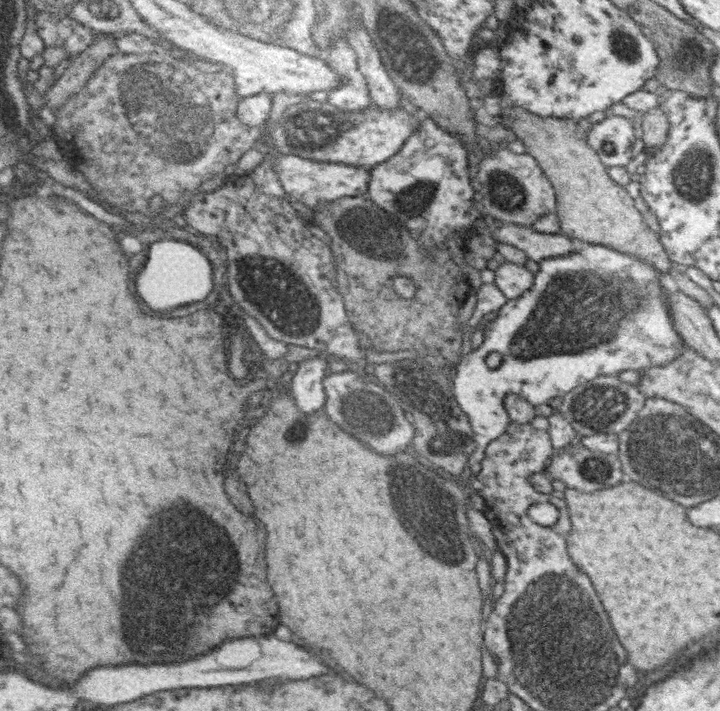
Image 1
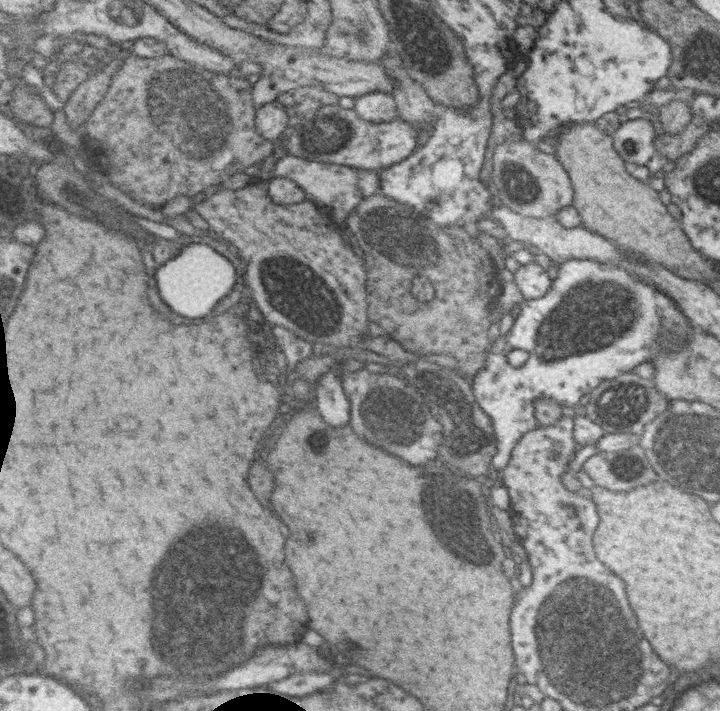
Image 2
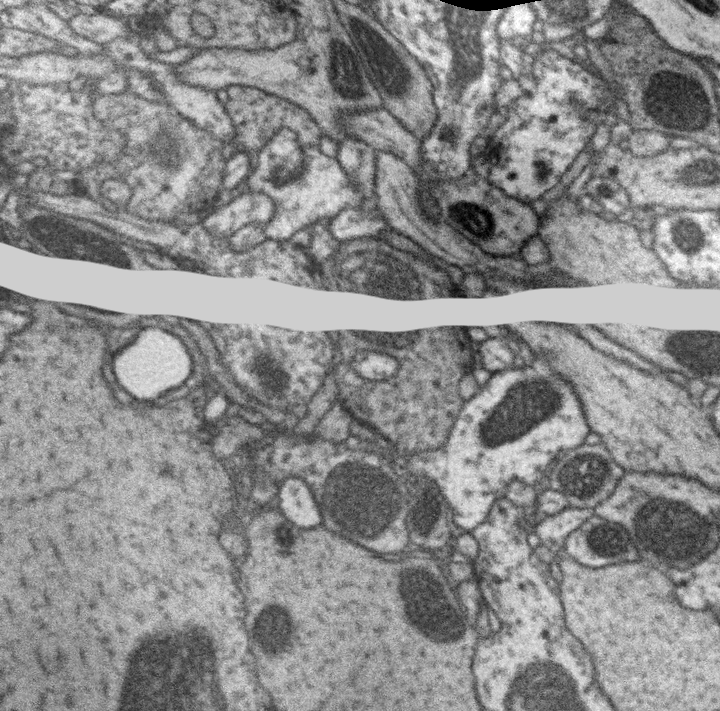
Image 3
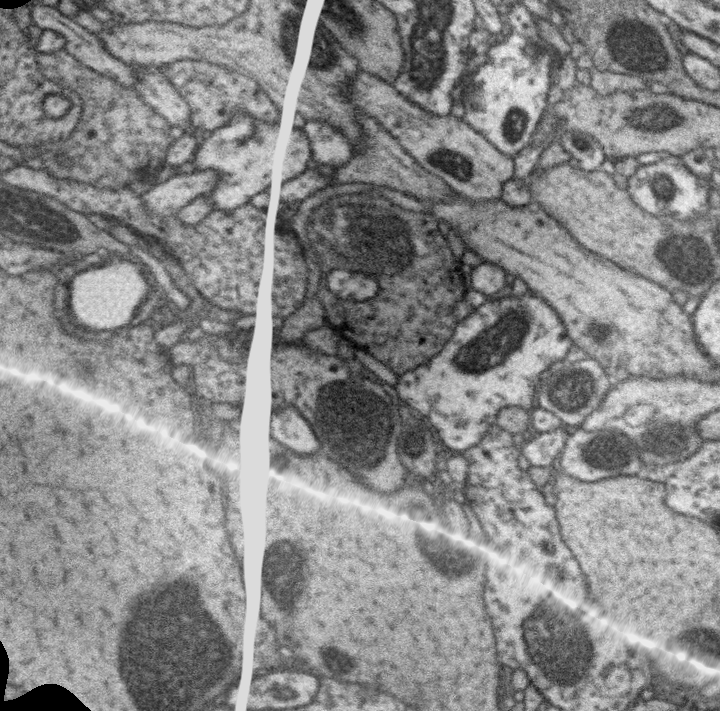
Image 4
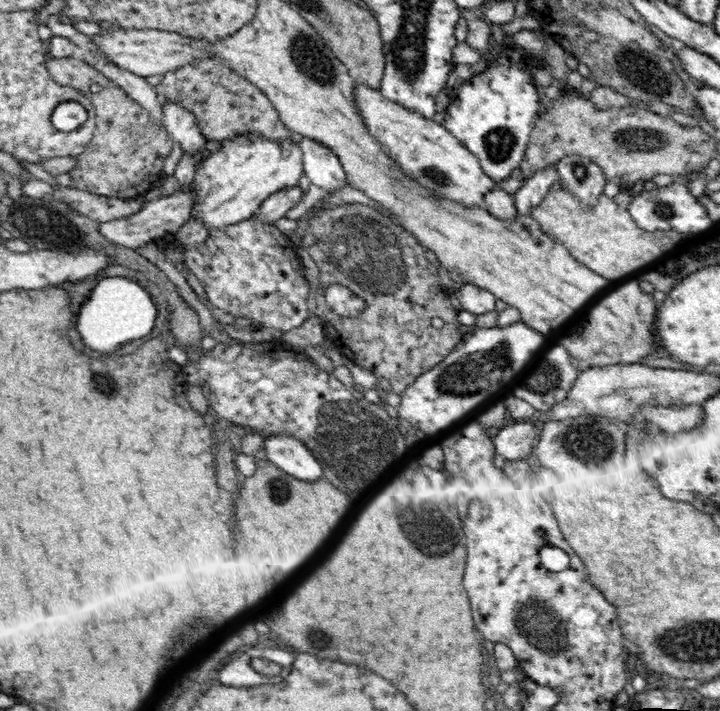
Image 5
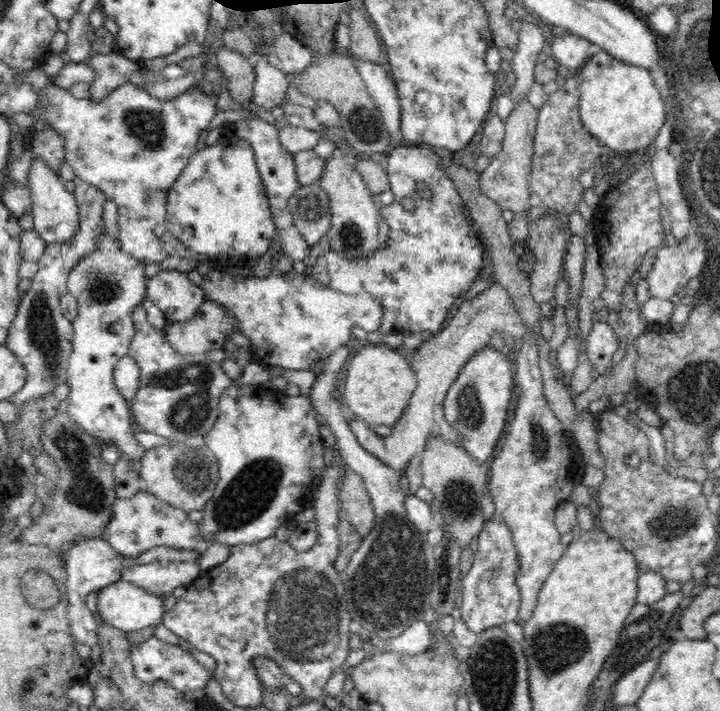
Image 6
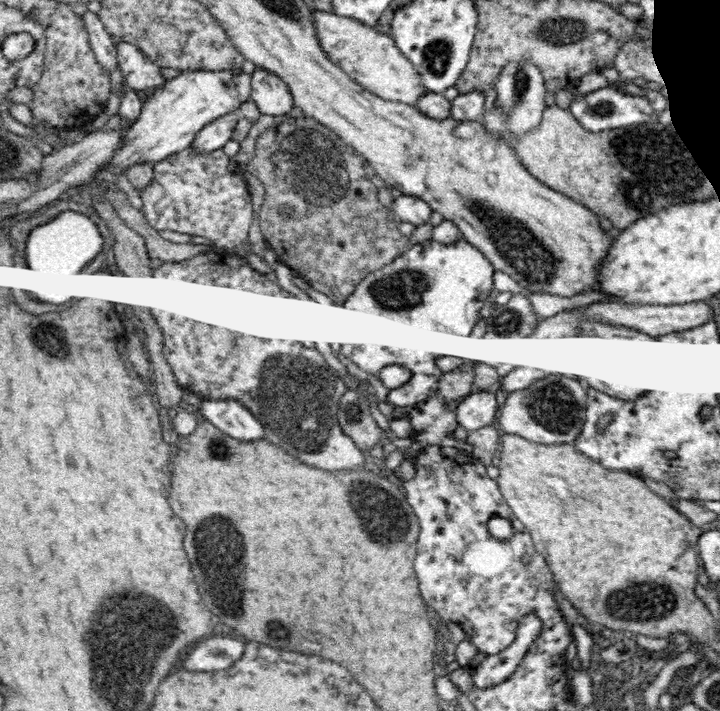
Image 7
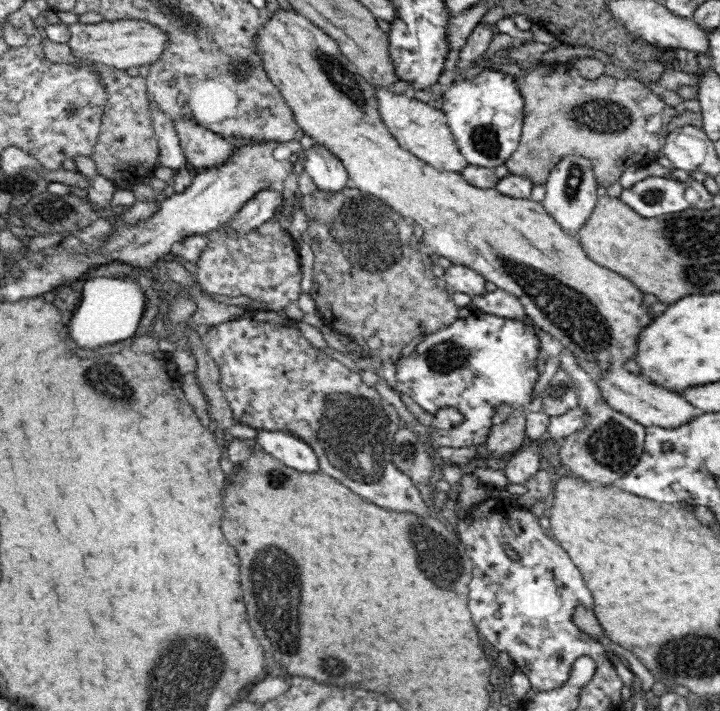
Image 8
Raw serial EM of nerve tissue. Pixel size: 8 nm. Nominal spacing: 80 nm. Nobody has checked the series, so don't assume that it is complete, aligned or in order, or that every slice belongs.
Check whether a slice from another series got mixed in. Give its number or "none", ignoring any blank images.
6

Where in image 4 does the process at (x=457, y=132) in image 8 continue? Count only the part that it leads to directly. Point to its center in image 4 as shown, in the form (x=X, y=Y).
(x=504, y=99)

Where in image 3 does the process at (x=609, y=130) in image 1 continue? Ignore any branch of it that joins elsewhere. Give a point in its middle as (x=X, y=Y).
(x=605, y=190)

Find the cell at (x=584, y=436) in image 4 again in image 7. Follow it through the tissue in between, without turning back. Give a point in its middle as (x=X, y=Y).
(x=553, y=412)

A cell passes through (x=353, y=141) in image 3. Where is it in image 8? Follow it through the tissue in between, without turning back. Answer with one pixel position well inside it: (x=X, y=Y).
(x=329, y=172)

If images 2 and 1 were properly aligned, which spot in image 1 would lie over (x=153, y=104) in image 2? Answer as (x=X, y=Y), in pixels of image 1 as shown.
(x=131, y=100)

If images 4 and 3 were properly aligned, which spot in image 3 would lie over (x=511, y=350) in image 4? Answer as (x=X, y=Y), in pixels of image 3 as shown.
(x=518, y=429)

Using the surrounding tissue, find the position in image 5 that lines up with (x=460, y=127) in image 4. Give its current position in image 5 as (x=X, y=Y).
(x=445, y=138)

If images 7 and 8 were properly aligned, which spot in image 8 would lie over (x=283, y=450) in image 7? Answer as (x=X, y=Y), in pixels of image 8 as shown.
(x=339, y=479)

